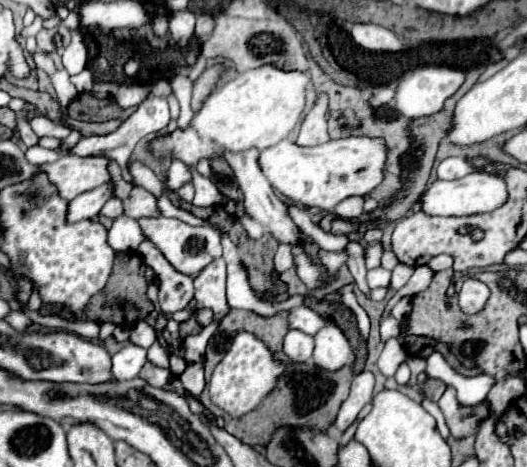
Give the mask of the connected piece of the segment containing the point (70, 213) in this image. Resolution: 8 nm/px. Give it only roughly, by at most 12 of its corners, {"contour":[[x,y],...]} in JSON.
{"contour":[[104,183],[68,201],[66,223],[94,219],[112,197]]}

